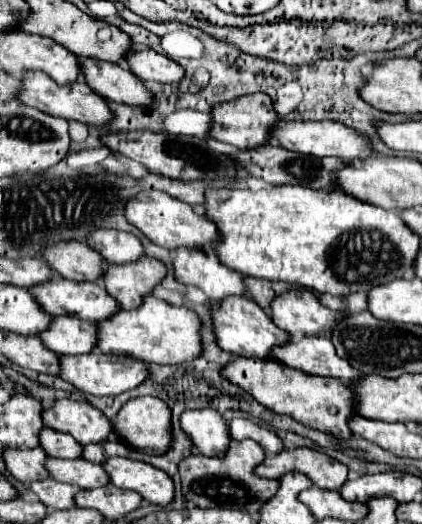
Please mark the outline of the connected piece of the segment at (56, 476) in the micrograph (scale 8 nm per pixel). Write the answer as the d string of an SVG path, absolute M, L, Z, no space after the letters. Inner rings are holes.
M47 458L45 466L47 466L49 476L53 480L59 480L59 482L65 482L65 484L75 484L75 486L85 488L85 490L109 484L103 466L87 462L83 458L75 458L75 460Z

